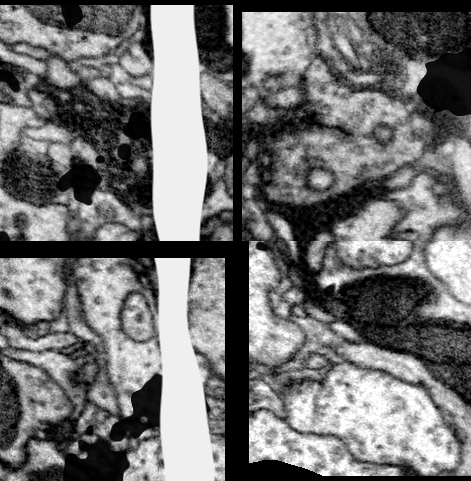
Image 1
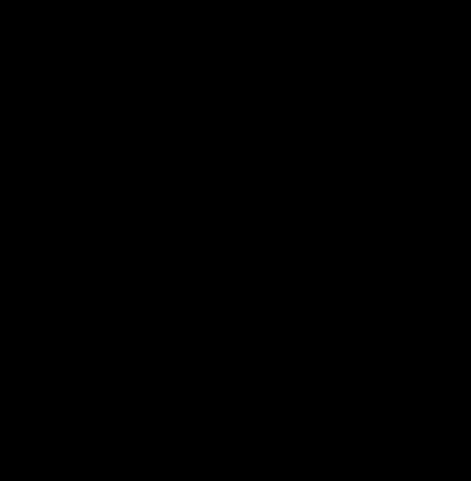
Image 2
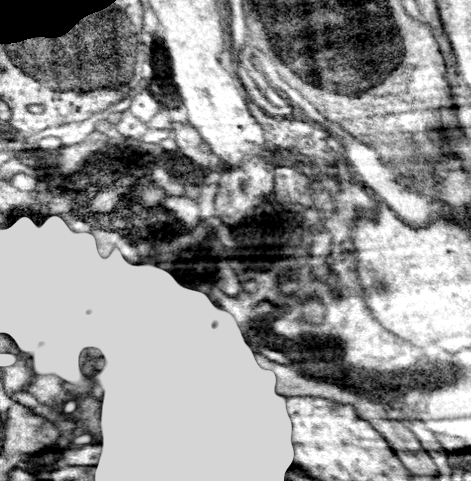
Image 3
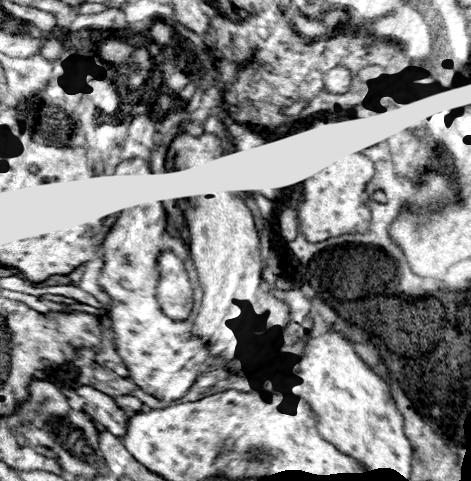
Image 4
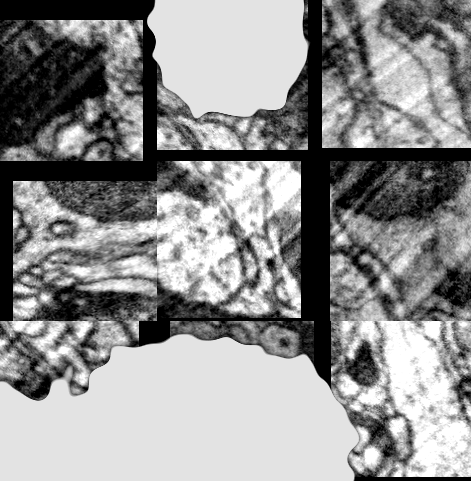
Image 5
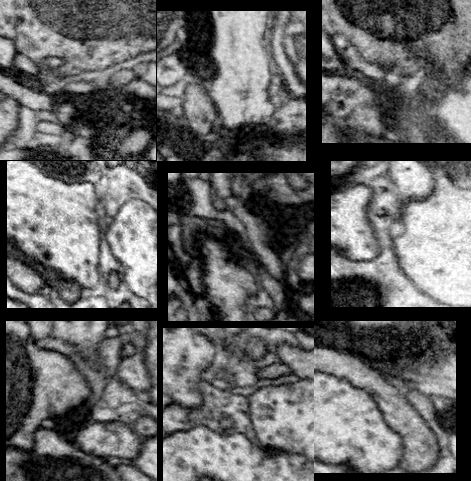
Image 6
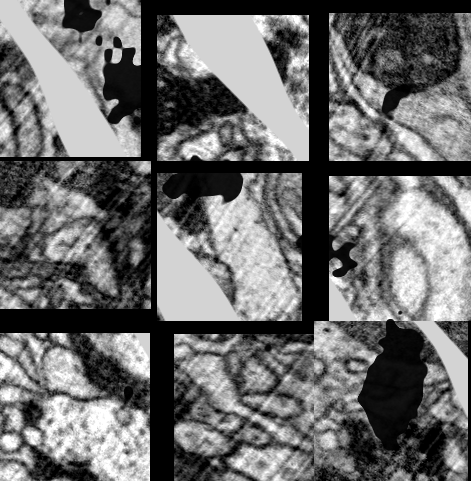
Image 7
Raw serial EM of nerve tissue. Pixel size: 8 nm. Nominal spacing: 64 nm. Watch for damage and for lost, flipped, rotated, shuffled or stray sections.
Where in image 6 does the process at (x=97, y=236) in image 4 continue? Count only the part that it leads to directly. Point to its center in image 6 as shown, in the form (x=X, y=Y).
(x=59, y=223)

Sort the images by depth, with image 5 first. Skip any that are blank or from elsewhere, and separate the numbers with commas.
5, 7, 3, 6, 1, 4

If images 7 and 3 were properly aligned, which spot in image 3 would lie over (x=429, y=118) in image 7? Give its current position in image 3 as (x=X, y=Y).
(x=370, y=125)

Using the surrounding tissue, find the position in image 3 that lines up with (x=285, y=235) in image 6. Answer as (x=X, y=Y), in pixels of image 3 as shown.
(x=270, y=258)

